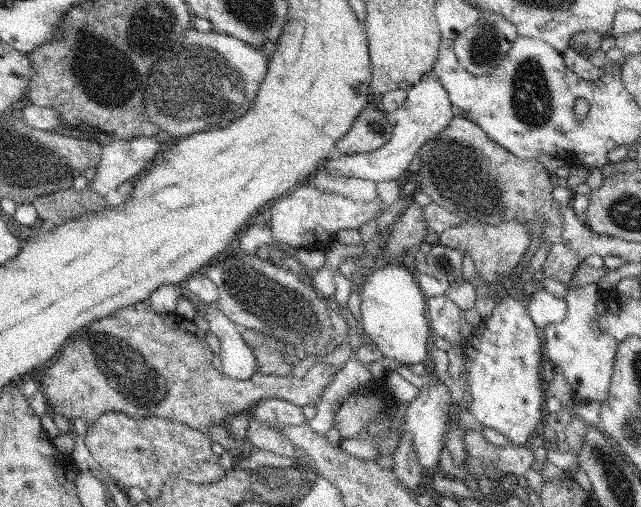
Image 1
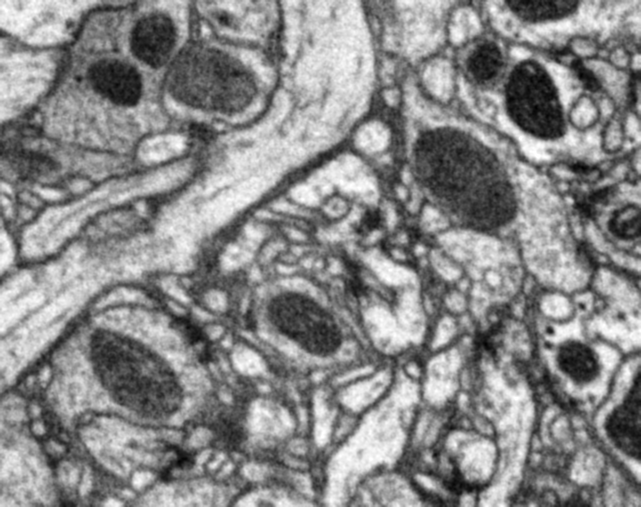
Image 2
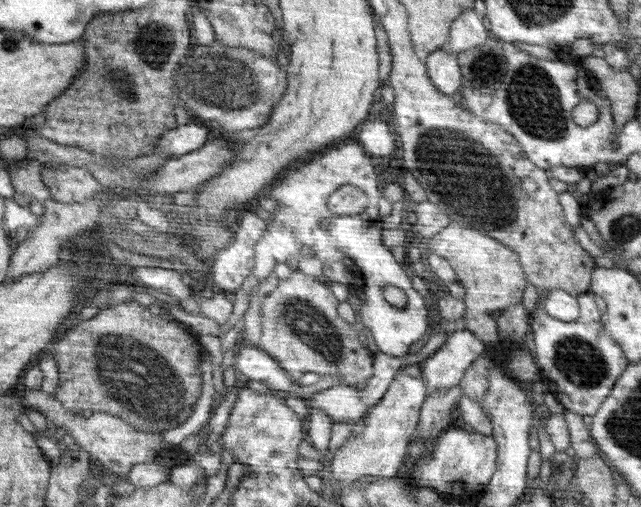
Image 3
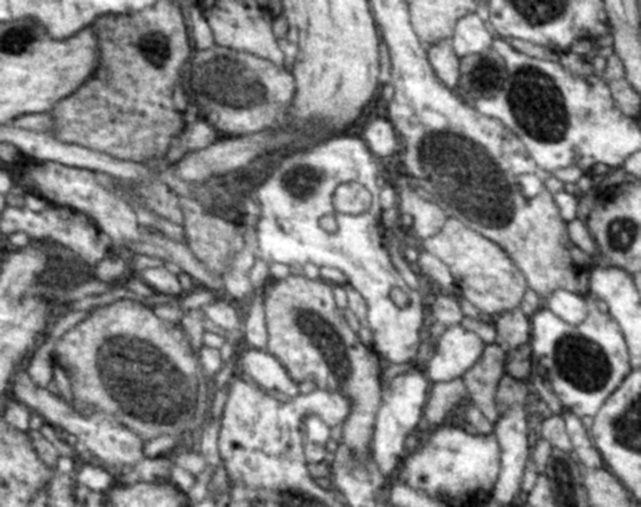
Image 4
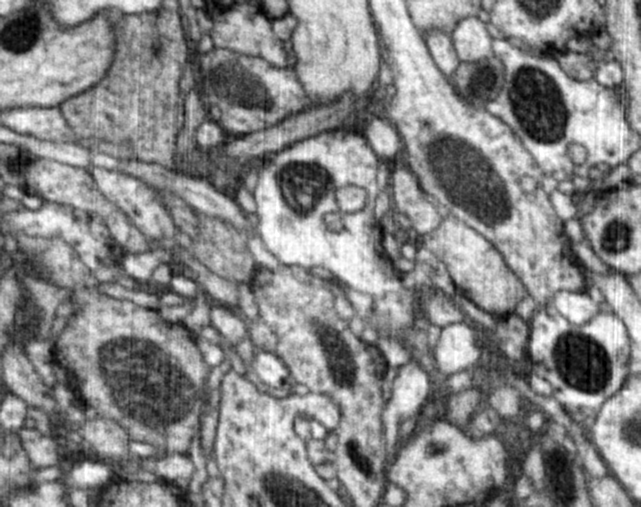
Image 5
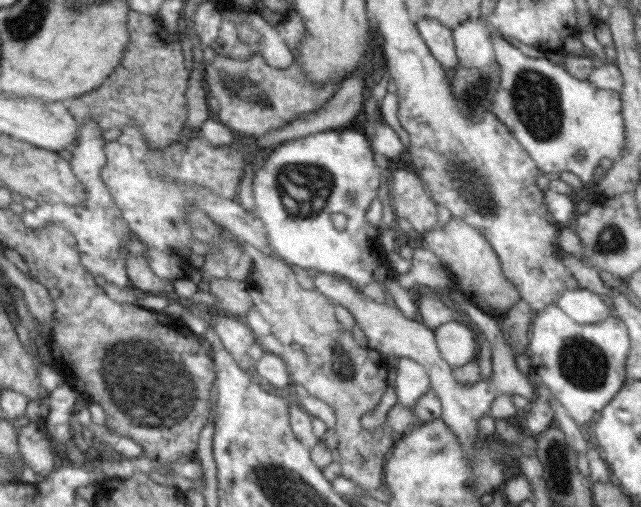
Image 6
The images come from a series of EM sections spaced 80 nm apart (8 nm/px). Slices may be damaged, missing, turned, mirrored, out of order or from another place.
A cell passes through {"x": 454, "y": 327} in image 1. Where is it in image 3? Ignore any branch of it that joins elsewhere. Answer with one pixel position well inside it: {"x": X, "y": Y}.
{"x": 341, "y": 404}

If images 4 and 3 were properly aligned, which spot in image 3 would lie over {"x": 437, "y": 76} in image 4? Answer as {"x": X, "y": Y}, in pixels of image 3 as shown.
{"x": 437, "y": 76}

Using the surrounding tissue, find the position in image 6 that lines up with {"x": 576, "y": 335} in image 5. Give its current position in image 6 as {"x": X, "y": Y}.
{"x": 576, "y": 335}

